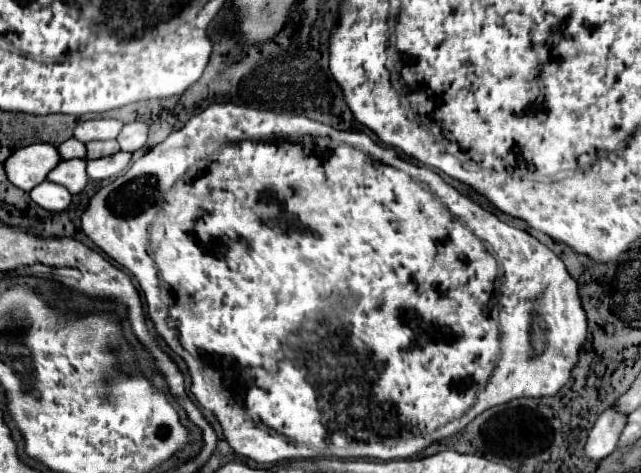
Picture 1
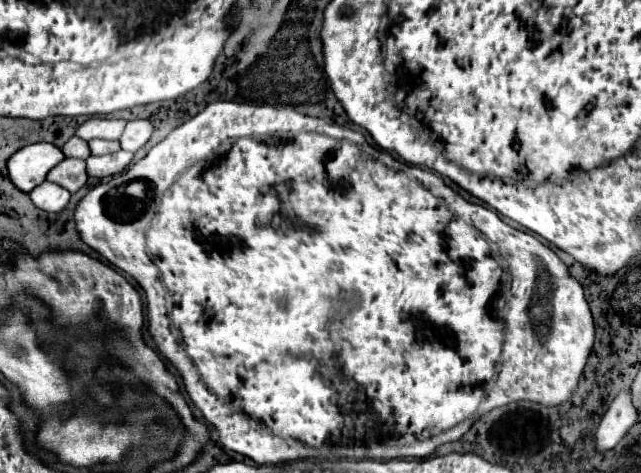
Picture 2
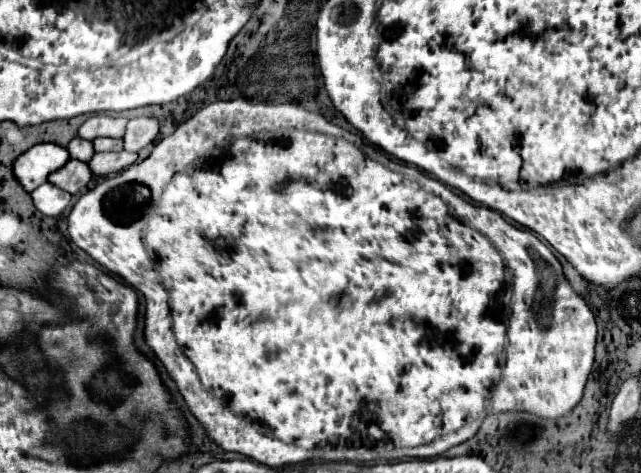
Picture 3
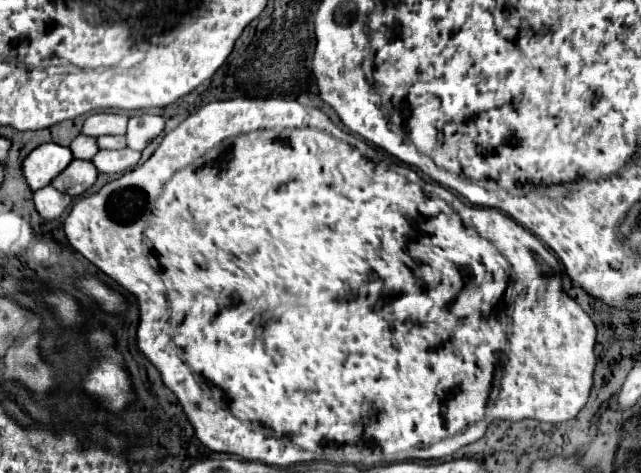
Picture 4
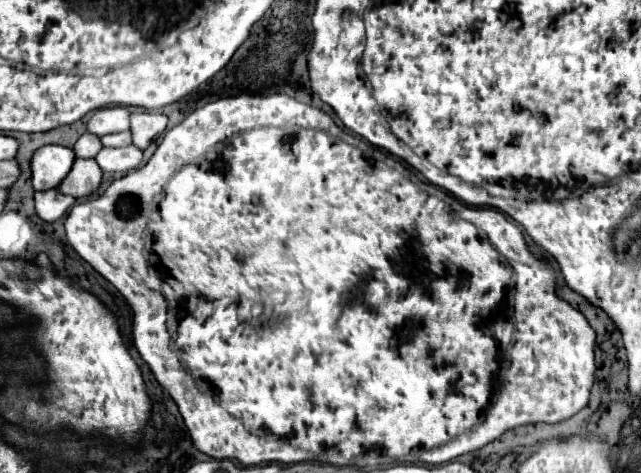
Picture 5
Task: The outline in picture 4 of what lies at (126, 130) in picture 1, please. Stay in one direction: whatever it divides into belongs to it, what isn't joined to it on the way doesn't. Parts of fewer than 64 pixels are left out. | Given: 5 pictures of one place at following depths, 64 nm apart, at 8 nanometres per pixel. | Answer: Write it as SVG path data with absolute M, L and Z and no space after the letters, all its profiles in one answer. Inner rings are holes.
M142 114L142 116L132 116L128 122L128 148L142 152L156 136L160 136L164 130L164 118L156 114Z

